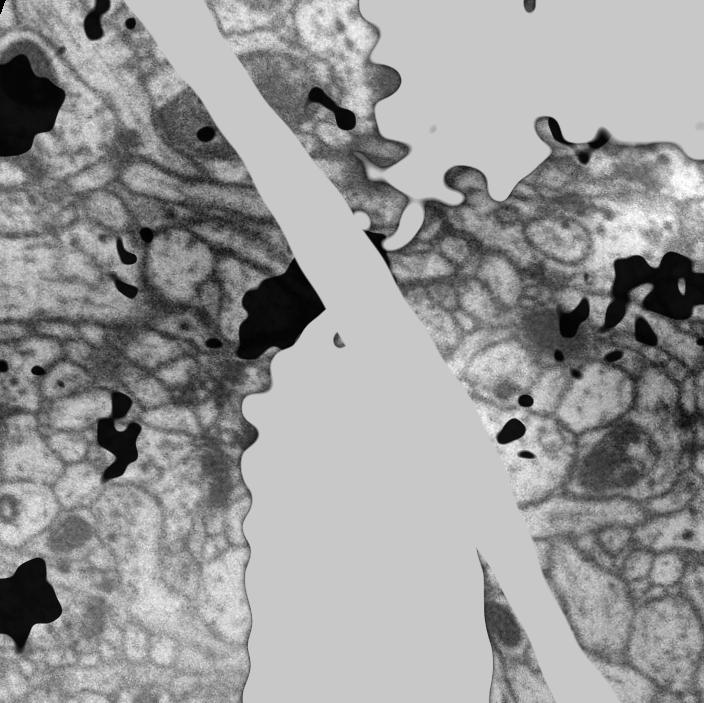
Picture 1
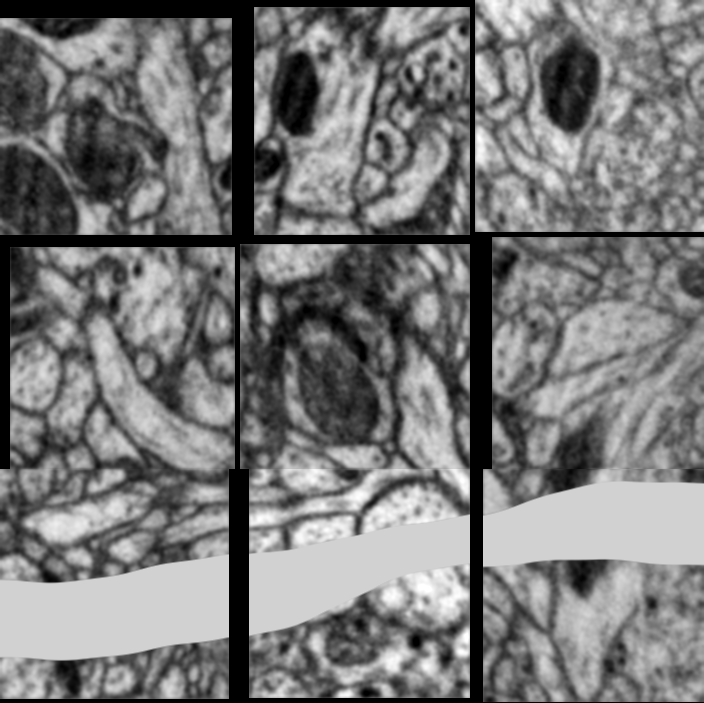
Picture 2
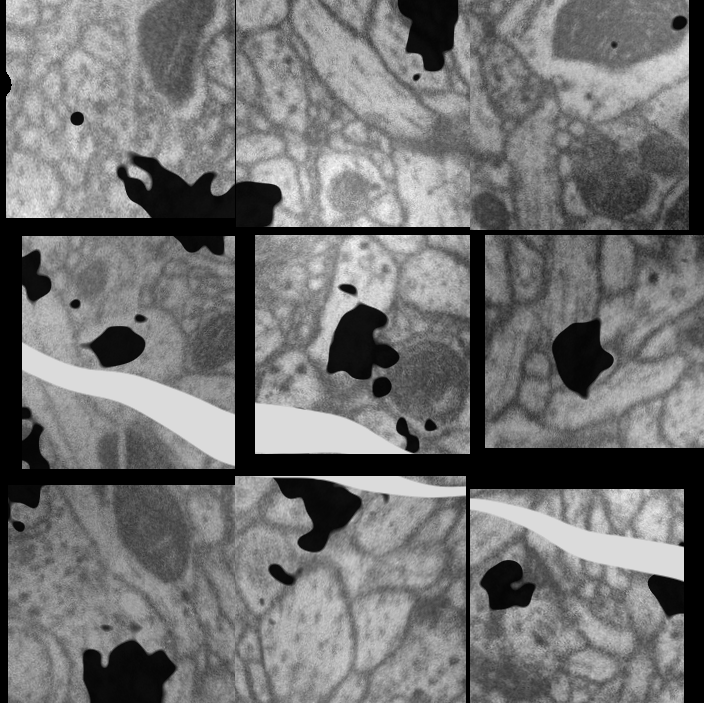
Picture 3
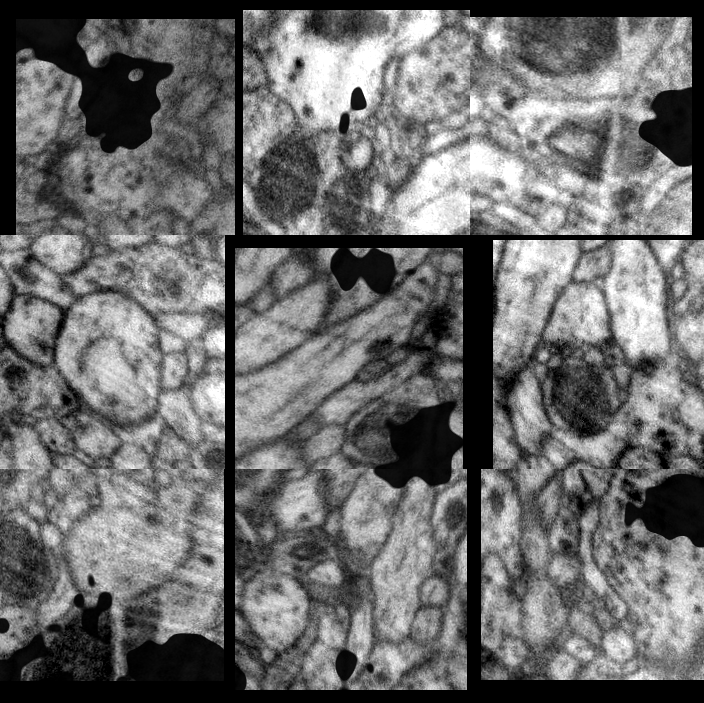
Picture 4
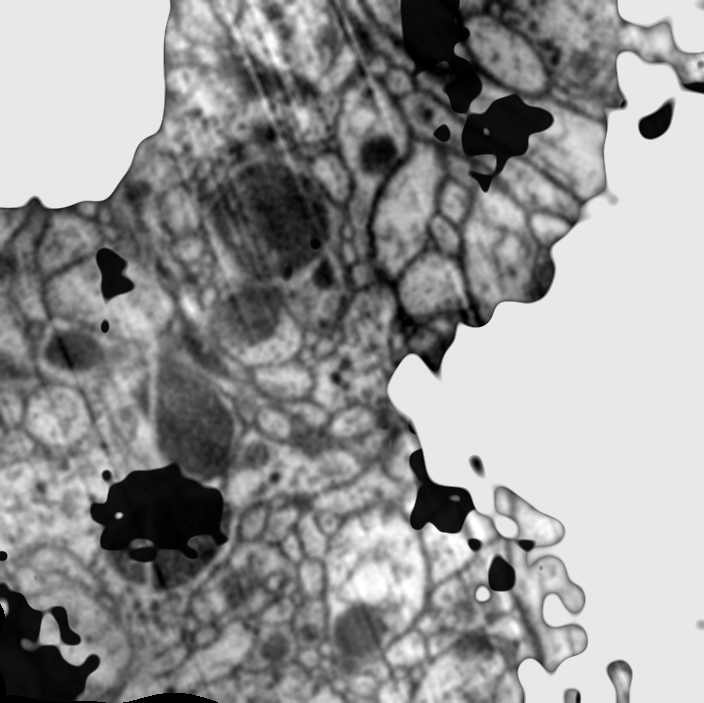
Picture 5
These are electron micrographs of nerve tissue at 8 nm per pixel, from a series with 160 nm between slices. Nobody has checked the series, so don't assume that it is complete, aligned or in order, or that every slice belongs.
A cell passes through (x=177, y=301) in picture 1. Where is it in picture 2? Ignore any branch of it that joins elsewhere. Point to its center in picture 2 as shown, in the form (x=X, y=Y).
(x=258, y=172)

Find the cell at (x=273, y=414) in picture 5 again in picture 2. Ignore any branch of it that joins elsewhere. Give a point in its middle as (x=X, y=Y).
(x=539, y=443)

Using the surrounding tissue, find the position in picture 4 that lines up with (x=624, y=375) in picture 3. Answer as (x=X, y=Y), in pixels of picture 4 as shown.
(x=347, y=582)

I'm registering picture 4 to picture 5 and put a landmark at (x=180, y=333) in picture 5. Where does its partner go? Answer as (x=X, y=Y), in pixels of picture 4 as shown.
(x=82, y=586)

